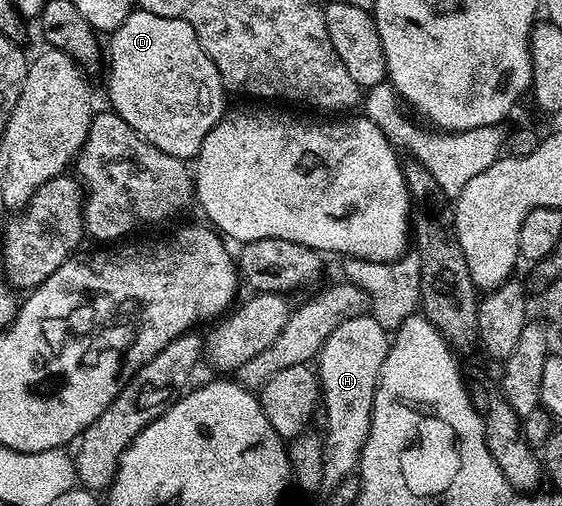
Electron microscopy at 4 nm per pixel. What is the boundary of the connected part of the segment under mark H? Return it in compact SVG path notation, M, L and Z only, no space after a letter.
M362 314L335 326L315 361L315 371L321 385L323 413L327 416L322 474L326 489L331 490L343 482L343 478L358 471L373 425L377 379L381 376L390 343L390 333L372 315Z

